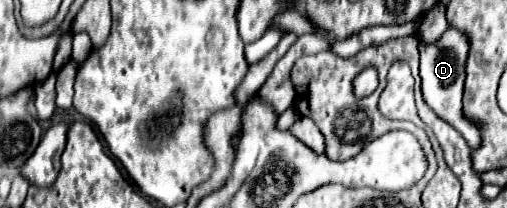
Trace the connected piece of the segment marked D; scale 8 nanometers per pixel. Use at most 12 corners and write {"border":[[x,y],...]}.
{"border":[[455,27],[419,43],[427,105],[471,149],[479,129],[461,105],[469,41]]}

